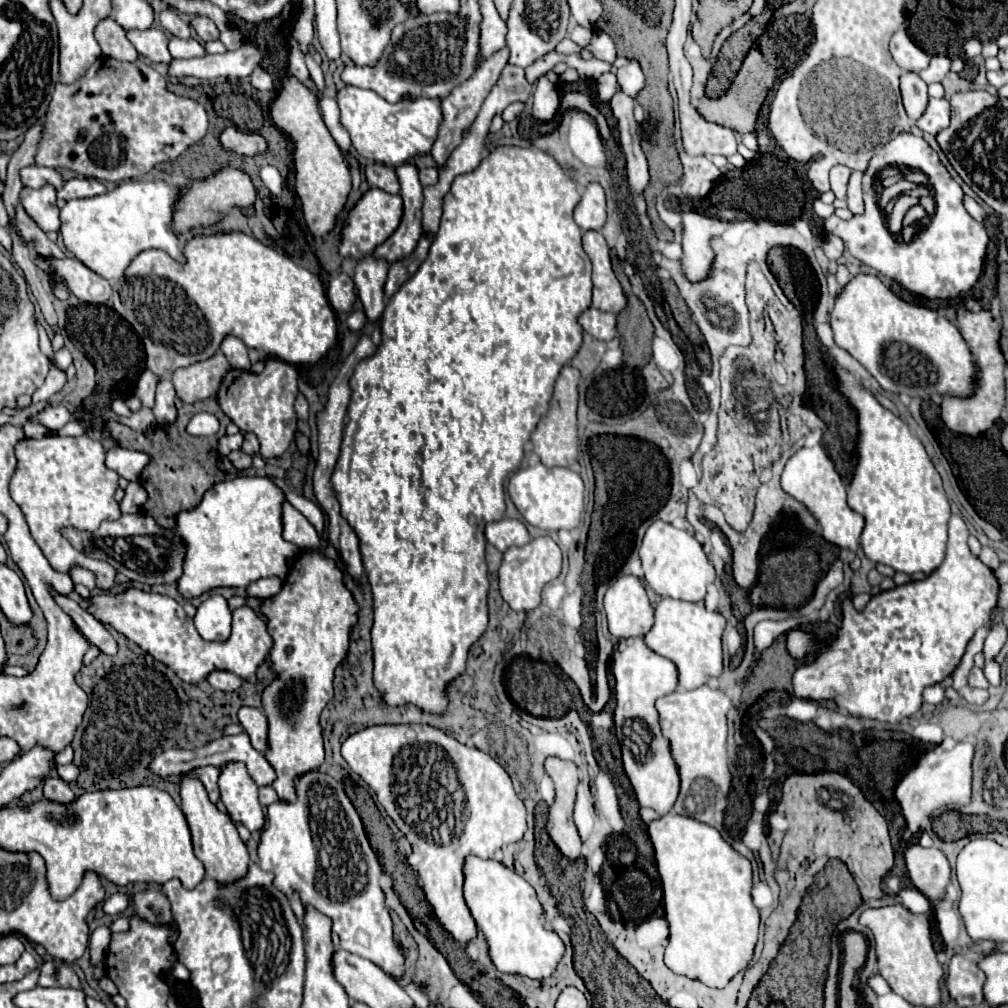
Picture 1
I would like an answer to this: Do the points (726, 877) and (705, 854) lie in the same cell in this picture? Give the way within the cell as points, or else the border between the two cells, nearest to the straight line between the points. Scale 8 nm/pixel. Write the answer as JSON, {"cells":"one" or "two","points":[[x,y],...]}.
{"cells":"one","points":[[715,869]]}

